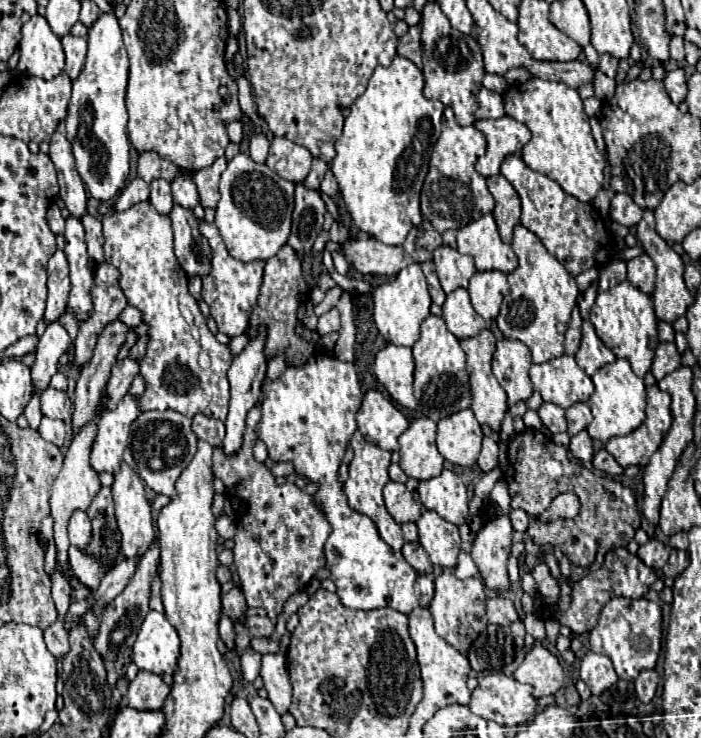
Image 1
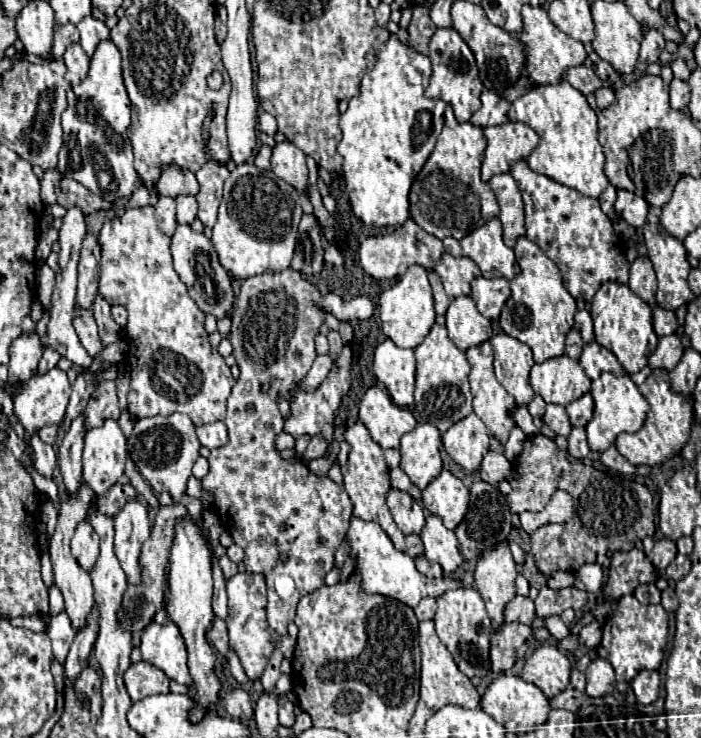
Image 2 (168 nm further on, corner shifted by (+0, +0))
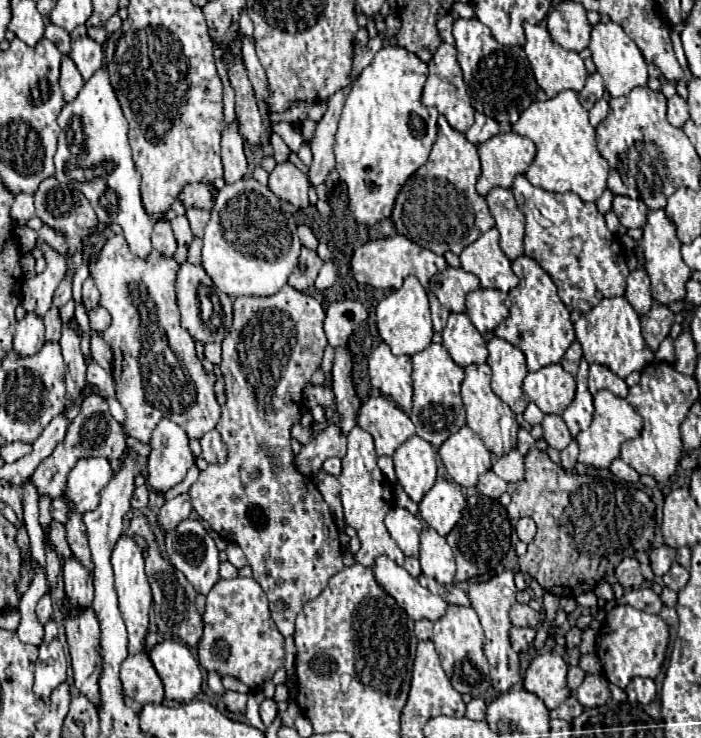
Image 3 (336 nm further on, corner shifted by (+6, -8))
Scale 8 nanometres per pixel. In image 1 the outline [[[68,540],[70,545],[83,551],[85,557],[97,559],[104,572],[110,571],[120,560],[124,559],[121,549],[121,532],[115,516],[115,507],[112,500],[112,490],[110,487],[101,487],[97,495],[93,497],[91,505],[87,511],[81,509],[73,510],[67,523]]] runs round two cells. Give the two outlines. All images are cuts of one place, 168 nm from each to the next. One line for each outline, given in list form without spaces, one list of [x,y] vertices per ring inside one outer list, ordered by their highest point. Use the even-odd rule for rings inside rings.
[[[101,487],[97,491],[86,513],[92,524],[92,532],[83,554],[90,559],[97,559],[104,572],[110,571],[124,559],[121,549],[122,537],[110,487]]]
[[[81,509],[73,510],[67,523],[67,533],[70,545],[72,544],[72,546],[83,551],[87,543],[89,543],[91,532],[92,524],[88,520],[86,511]]]

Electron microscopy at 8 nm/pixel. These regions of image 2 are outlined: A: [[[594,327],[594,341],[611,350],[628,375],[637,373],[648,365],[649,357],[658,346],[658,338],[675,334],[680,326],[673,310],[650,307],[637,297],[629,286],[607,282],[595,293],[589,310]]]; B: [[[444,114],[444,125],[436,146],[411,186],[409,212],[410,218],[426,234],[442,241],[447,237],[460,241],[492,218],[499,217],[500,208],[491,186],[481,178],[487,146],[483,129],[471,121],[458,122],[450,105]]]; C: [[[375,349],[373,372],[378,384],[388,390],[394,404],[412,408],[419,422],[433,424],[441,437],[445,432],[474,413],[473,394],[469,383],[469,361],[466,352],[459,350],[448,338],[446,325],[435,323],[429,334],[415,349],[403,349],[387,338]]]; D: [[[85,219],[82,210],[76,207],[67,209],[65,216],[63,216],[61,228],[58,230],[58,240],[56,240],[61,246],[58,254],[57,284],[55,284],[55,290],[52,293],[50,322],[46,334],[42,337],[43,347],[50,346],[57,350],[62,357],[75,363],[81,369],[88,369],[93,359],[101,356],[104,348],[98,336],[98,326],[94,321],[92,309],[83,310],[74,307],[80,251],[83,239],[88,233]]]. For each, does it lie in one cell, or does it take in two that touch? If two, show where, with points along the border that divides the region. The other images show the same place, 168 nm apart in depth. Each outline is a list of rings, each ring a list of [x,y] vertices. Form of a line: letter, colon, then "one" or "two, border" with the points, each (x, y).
A: two, border (652, 307), (651, 322), (653, 331), (658, 337)
B: one
C: two, border (414, 349), (415, 381), (412, 408)
D: two, border (74, 307), (72, 316), (73, 329), (82, 347), (93, 358)

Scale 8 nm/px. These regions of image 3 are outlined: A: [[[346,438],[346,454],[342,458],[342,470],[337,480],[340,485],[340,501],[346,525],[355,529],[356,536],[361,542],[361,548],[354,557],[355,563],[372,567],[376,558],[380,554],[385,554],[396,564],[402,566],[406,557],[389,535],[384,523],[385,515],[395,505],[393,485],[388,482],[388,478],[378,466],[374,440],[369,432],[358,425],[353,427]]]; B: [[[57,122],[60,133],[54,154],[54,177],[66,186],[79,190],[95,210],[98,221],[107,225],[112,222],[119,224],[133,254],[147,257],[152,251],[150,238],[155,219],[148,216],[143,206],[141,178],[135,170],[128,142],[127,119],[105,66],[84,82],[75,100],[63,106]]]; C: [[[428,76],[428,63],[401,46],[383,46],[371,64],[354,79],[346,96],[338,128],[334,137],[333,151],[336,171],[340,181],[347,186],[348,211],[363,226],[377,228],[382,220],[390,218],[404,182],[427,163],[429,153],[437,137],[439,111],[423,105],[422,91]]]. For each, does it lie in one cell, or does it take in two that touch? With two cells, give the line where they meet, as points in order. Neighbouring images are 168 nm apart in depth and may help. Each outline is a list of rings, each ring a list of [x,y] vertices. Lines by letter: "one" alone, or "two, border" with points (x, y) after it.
A: one
B: one
C: one

